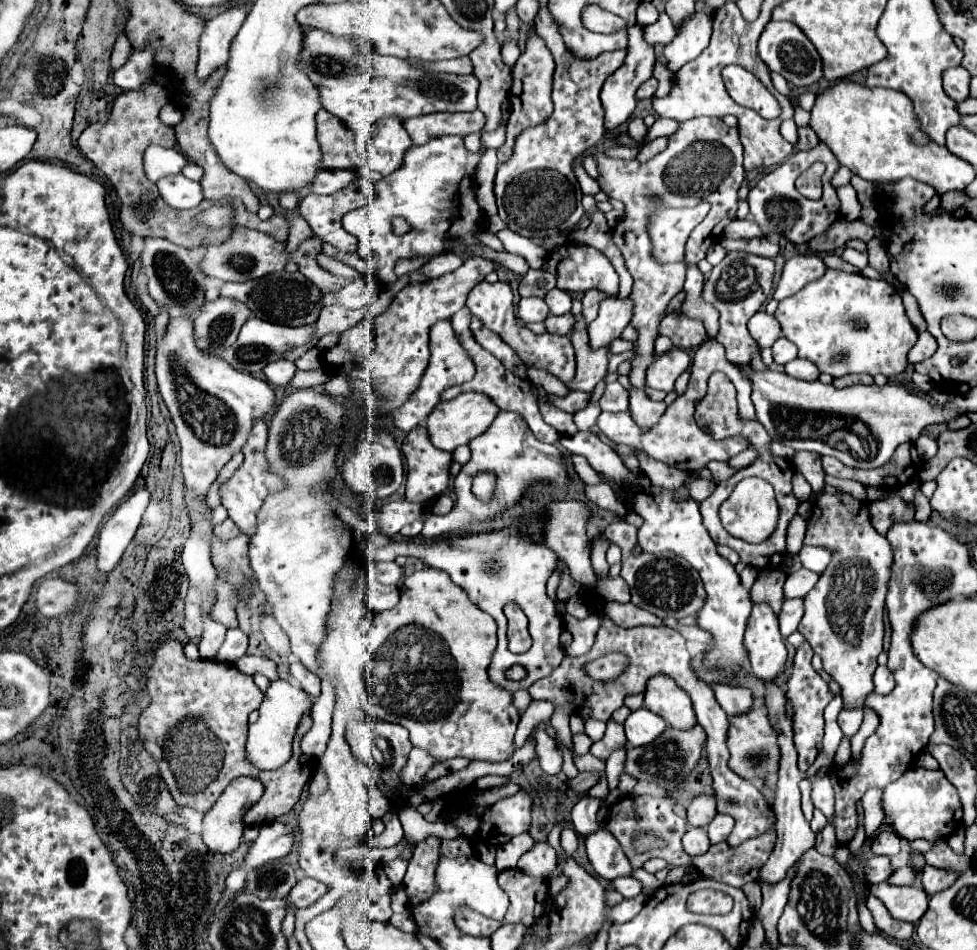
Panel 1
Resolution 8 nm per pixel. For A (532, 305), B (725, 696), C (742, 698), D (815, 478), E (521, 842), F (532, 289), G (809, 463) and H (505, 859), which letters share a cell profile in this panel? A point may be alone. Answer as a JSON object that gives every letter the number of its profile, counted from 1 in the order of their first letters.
{"A":1,"B":2,"C":2,"D":3,"E":4,"F":5,"G":3,"H":4}

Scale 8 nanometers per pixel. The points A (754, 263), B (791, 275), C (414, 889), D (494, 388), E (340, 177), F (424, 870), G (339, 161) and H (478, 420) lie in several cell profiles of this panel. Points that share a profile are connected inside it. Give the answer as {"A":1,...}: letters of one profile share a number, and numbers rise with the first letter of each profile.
{"A":1,"B":2,"C":3,"D":4,"E":5,"F":3,"G":6,"H":7}

